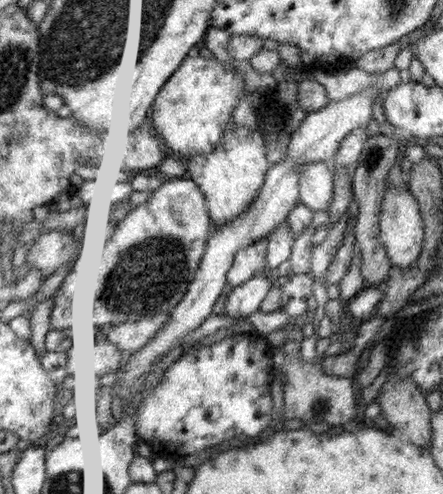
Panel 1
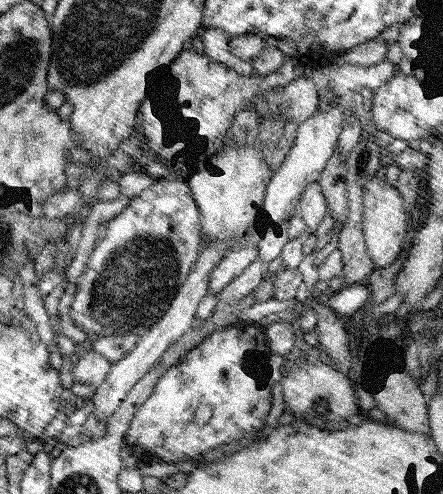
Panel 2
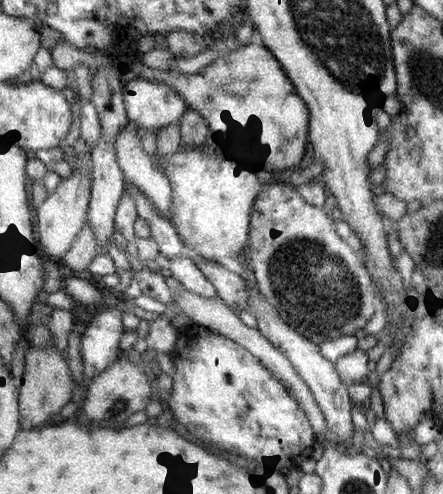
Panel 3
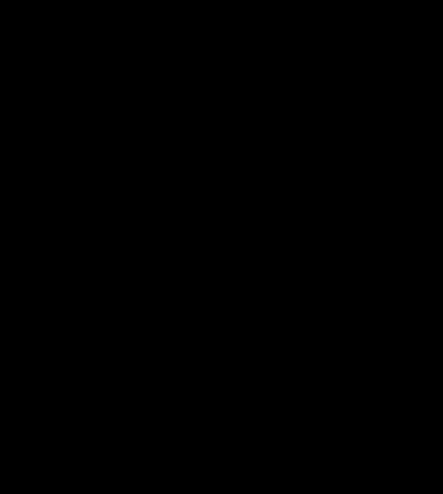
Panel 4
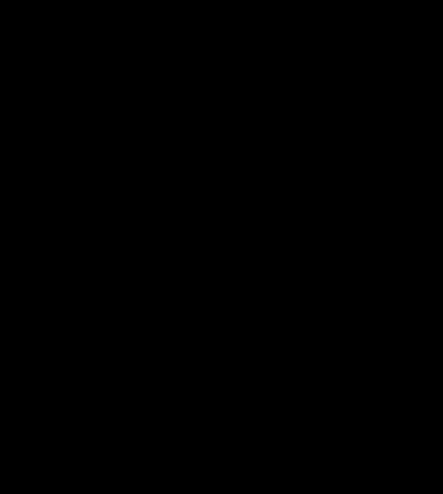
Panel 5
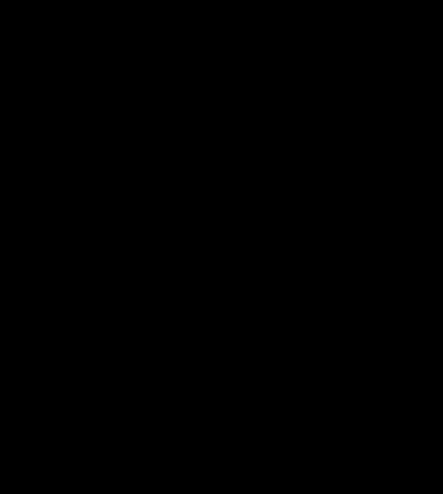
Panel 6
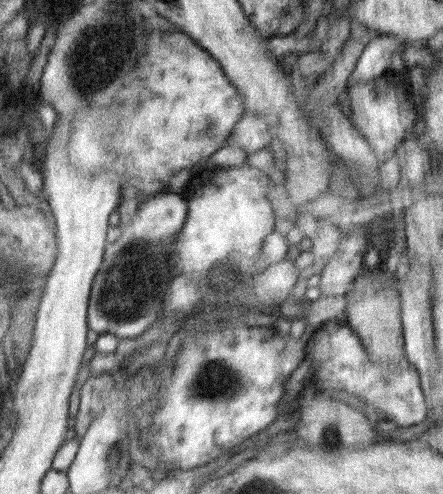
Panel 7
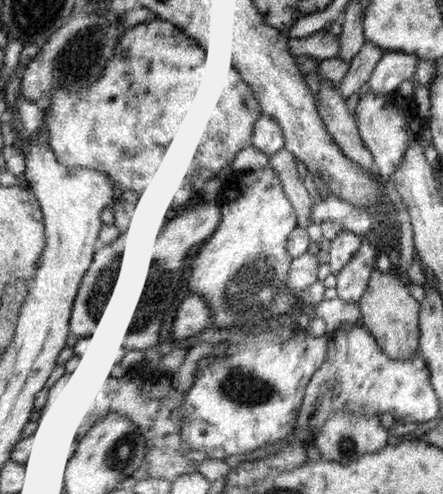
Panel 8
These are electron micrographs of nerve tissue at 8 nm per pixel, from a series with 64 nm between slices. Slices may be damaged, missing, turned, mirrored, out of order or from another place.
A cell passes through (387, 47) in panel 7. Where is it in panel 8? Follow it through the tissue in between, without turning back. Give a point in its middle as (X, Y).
(393, 68)

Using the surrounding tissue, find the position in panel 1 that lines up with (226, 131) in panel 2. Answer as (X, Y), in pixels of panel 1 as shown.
(228, 126)

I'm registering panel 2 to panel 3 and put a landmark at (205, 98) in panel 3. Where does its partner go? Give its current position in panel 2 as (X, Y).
(234, 101)

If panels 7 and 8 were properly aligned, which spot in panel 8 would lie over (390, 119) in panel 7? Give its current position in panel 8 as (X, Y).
(396, 136)

